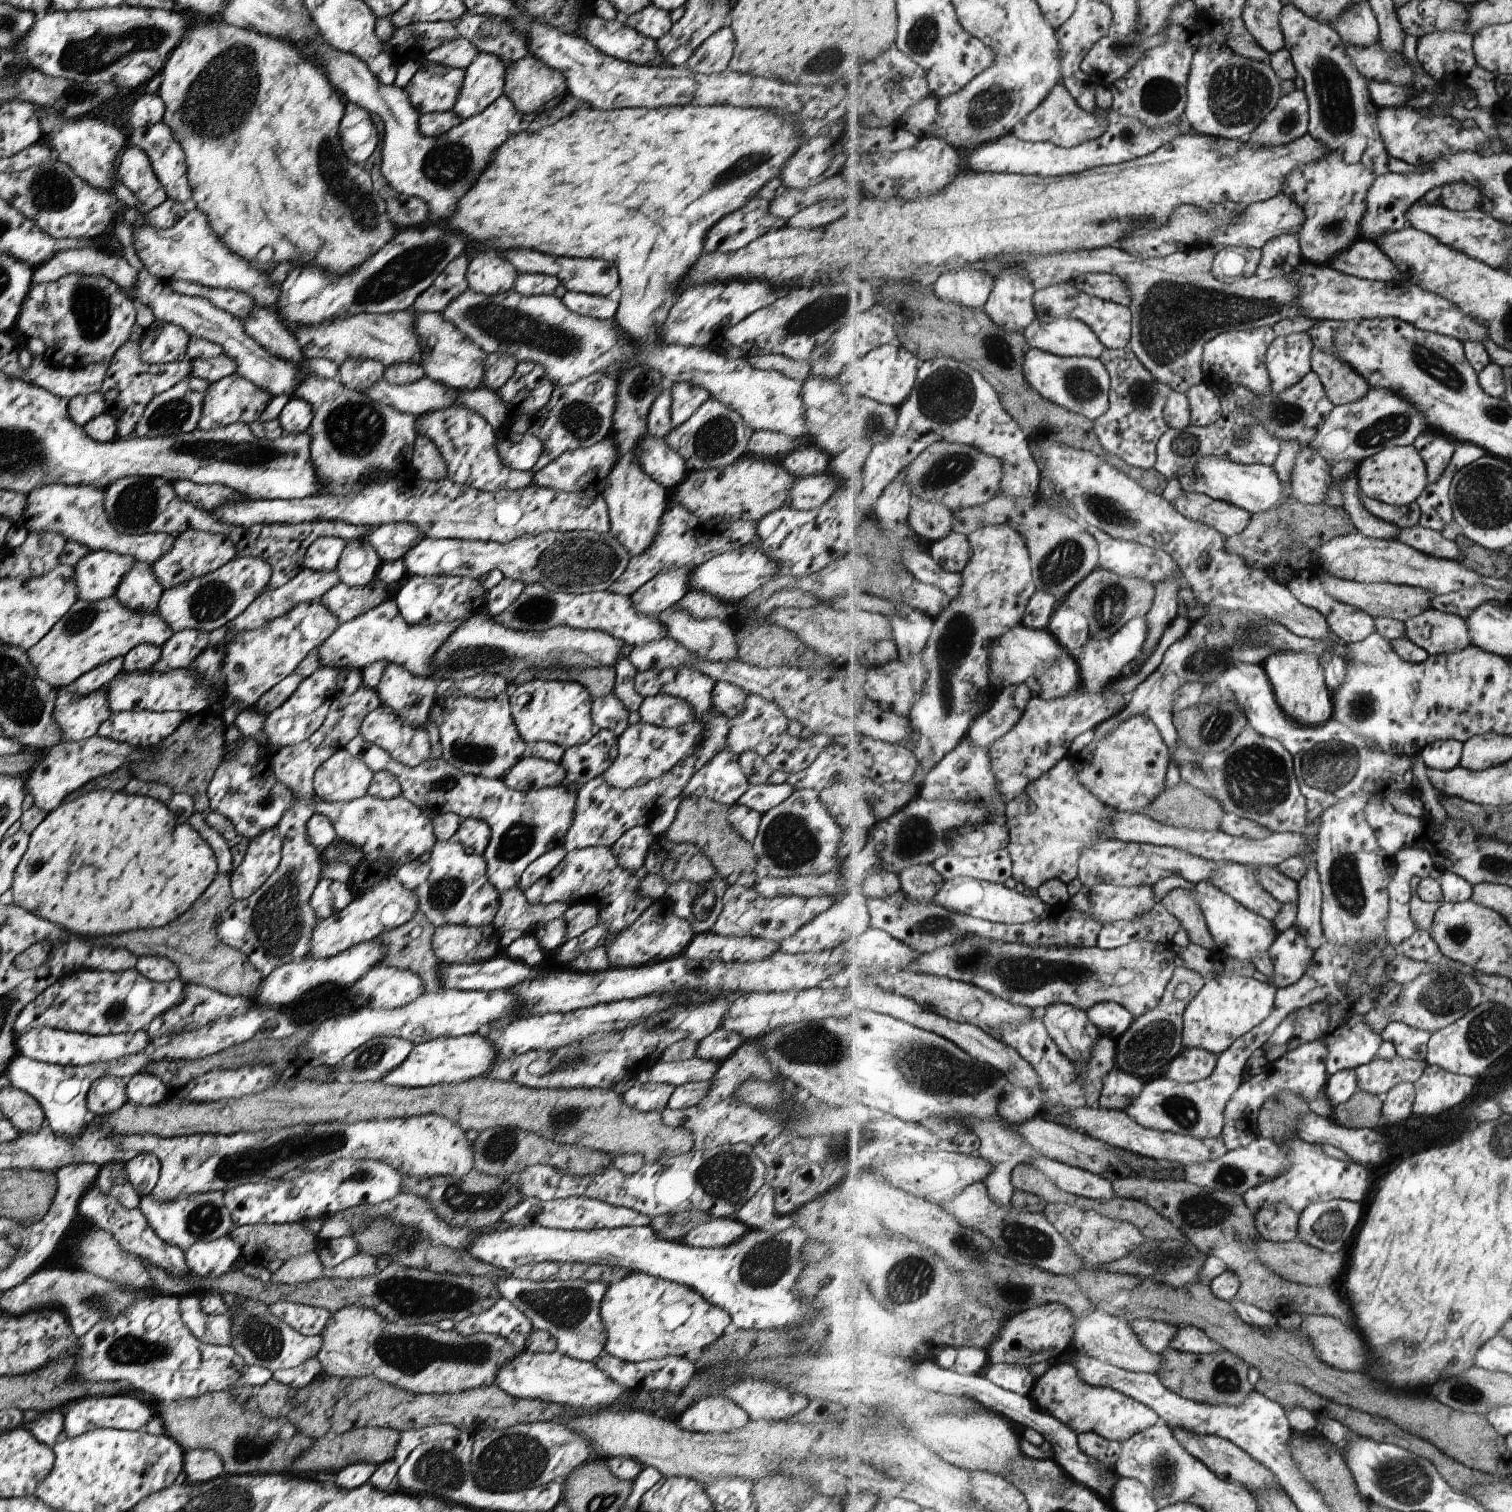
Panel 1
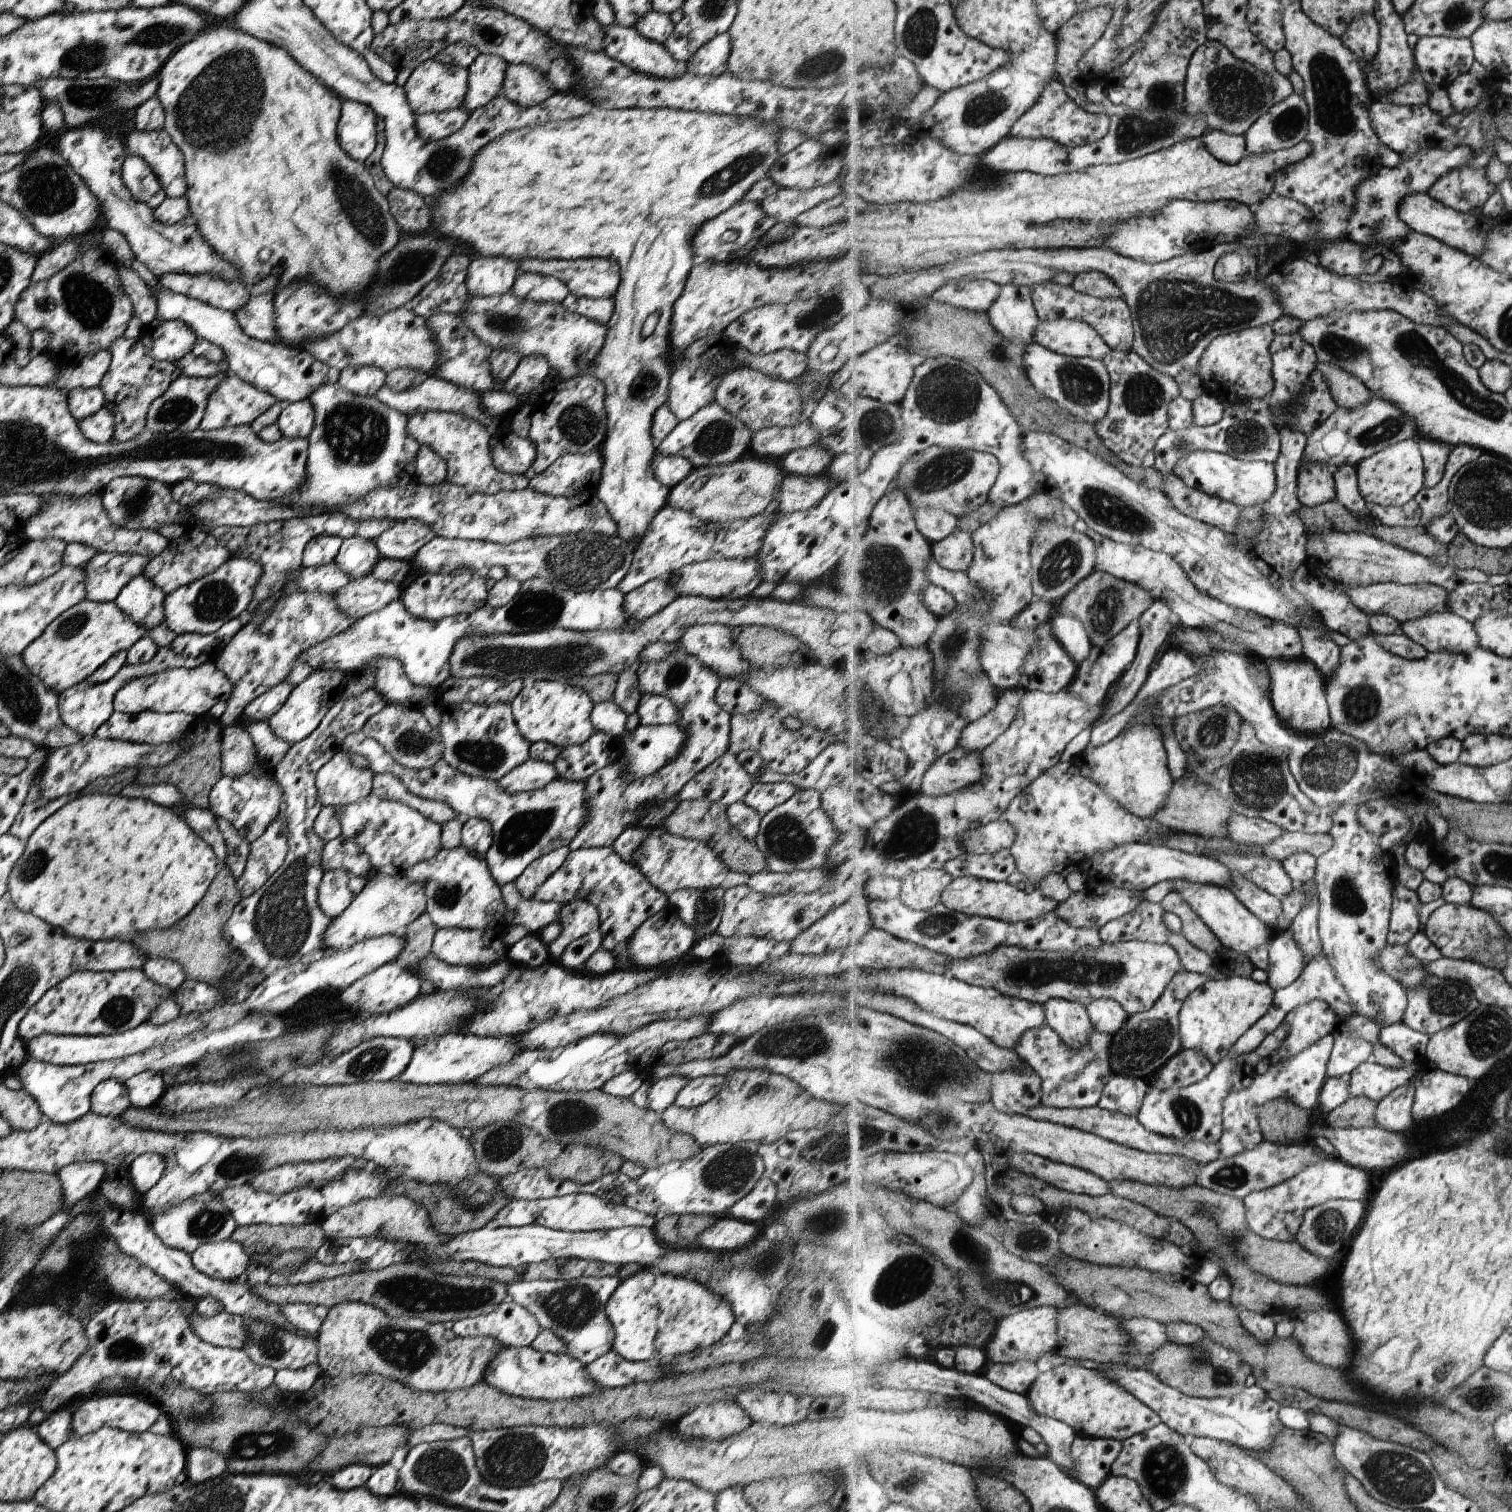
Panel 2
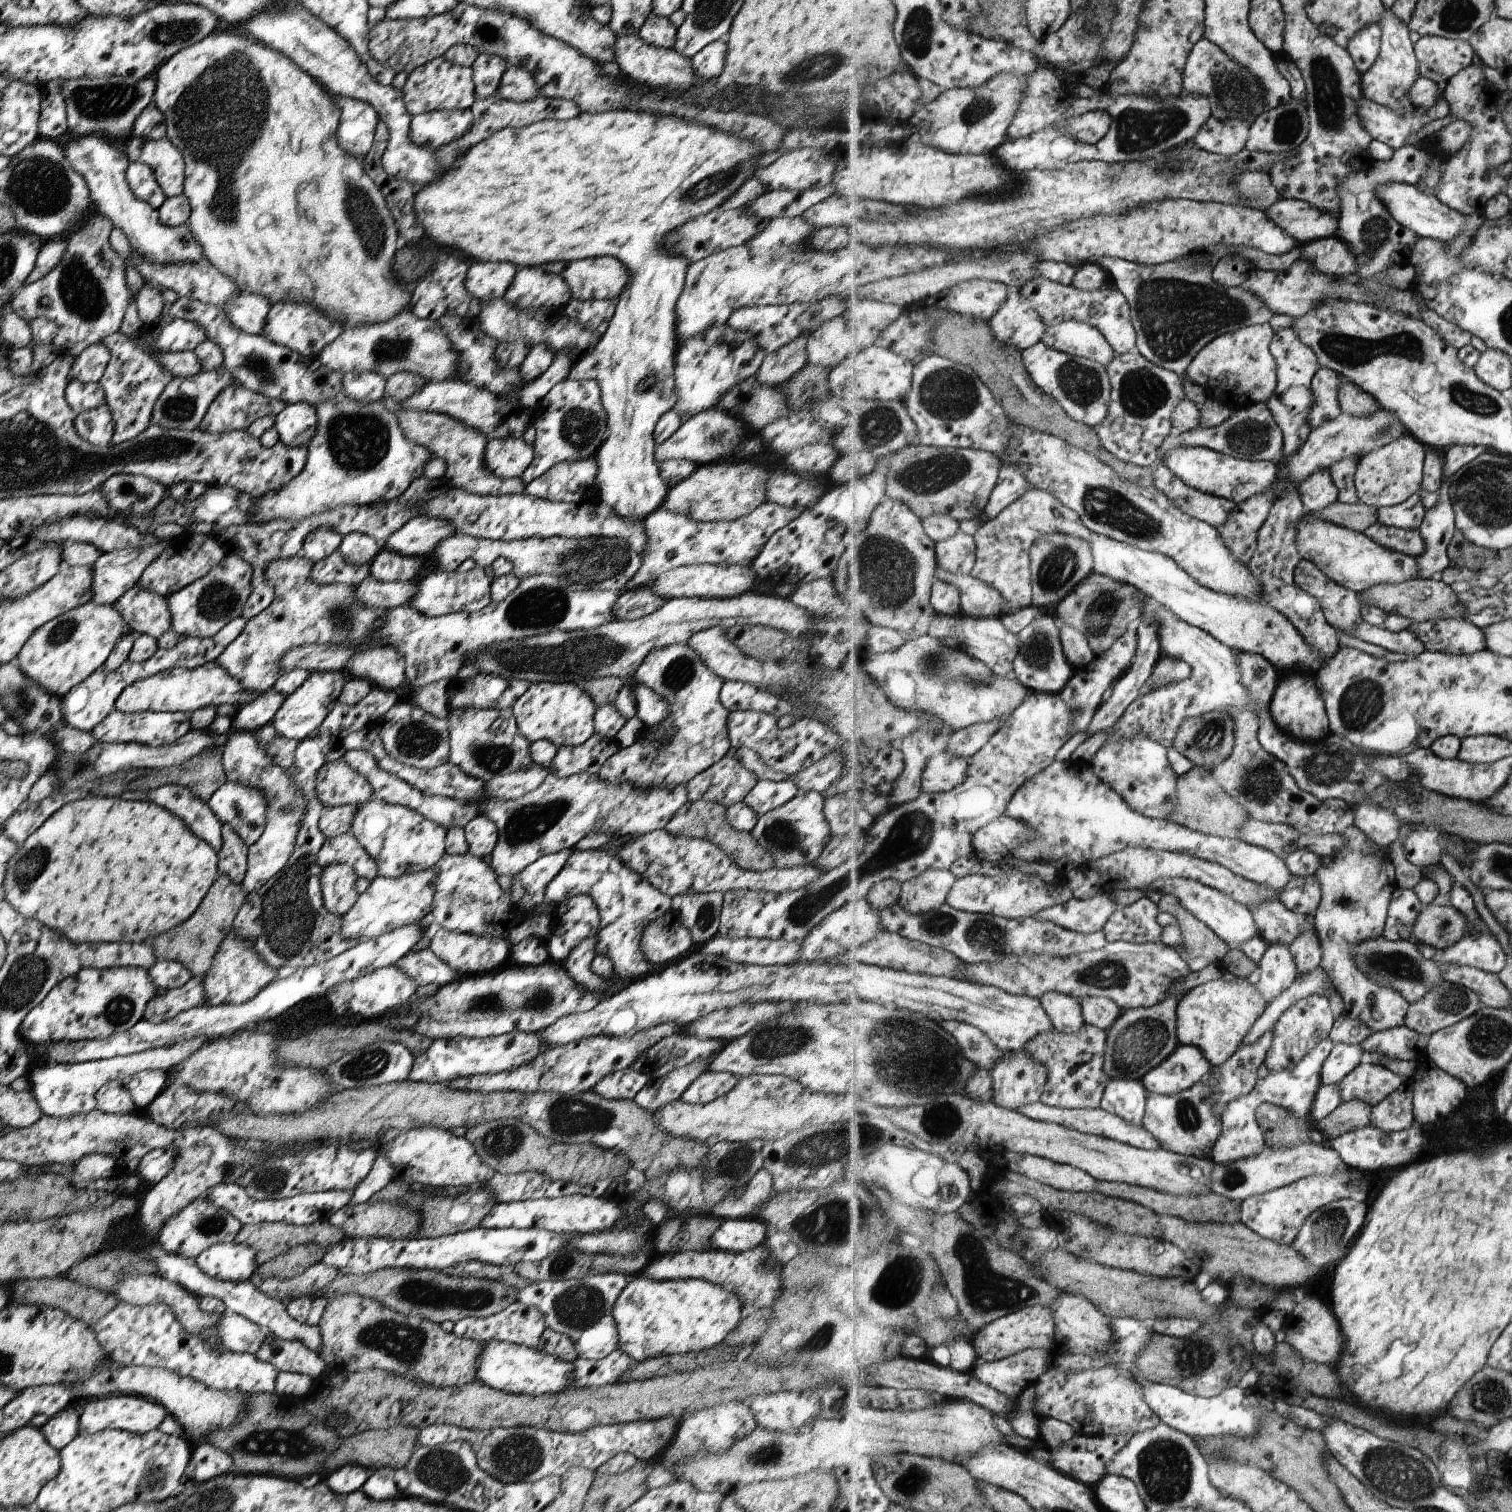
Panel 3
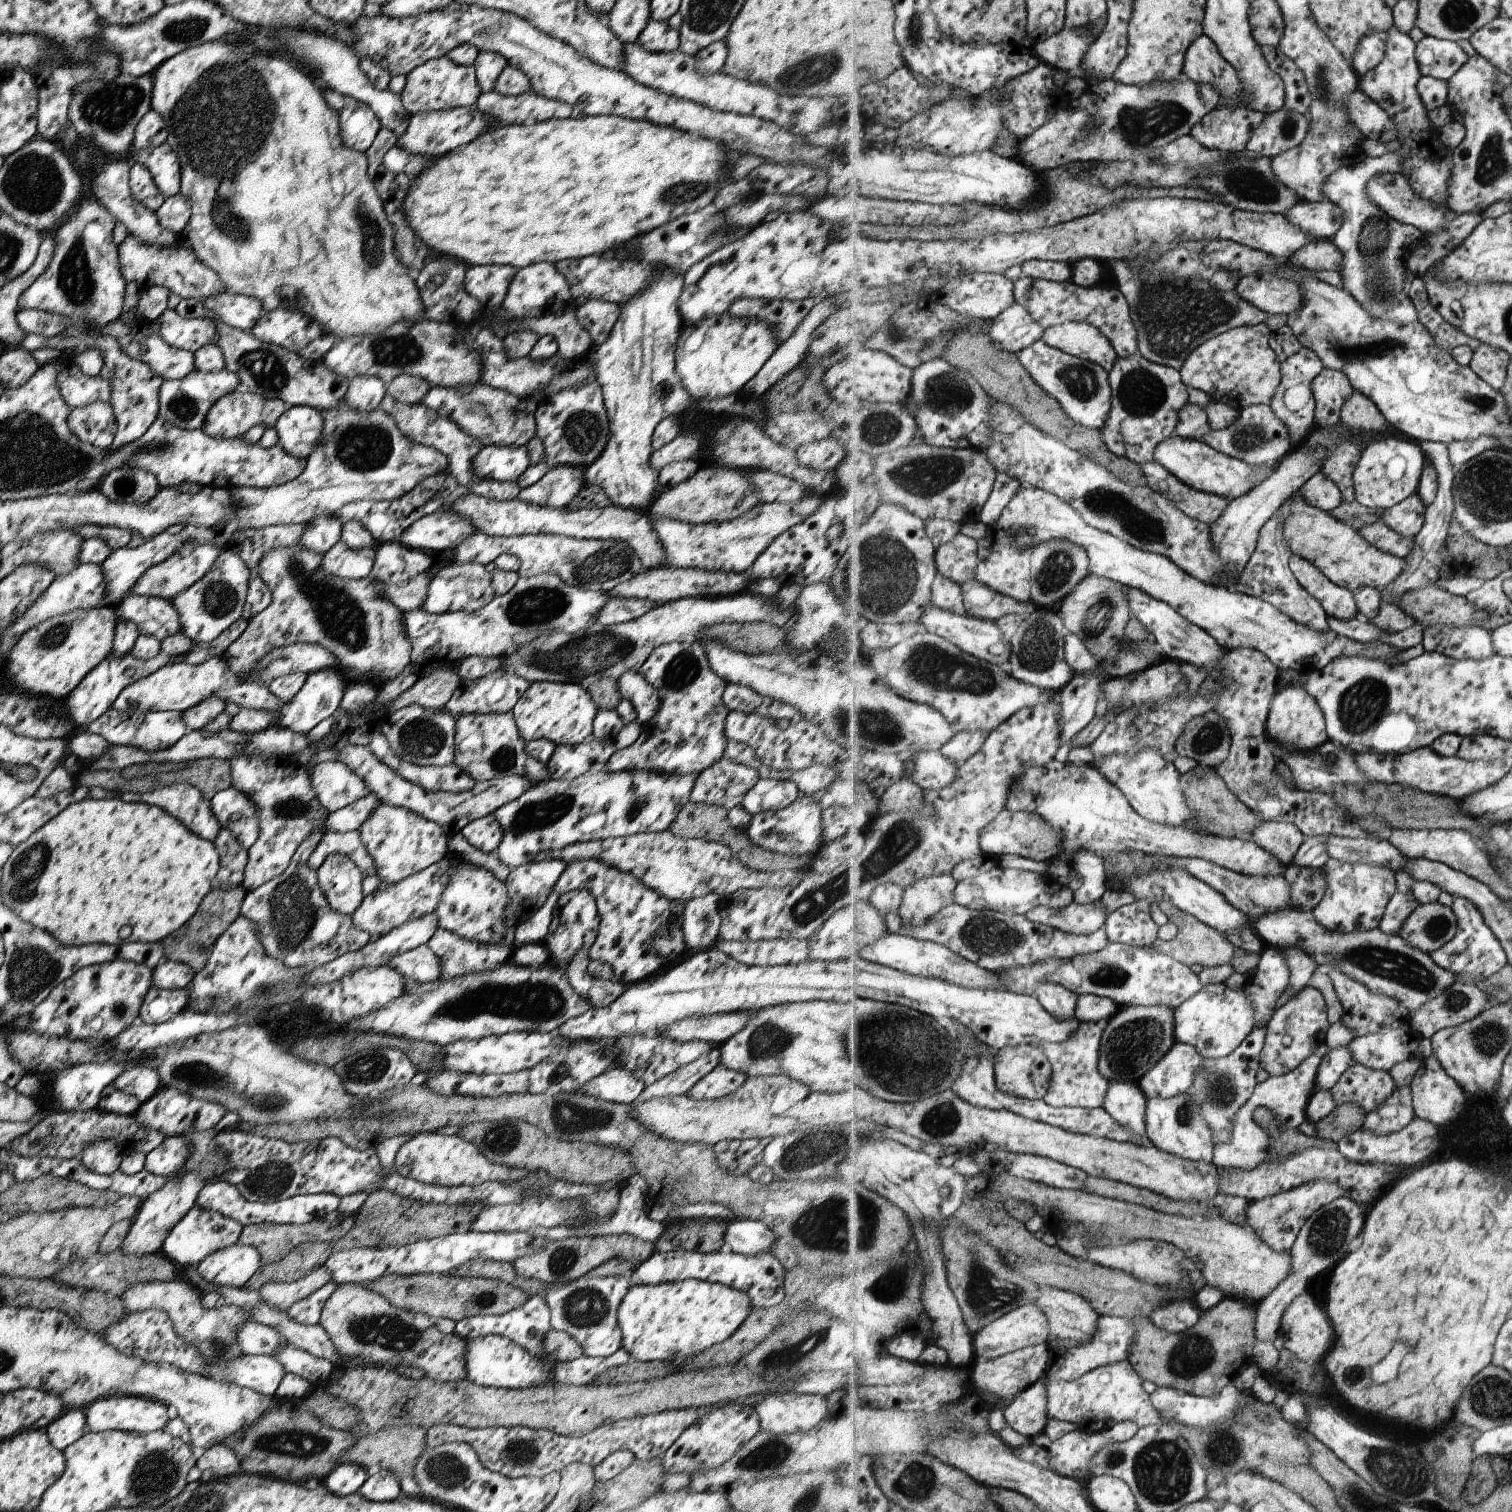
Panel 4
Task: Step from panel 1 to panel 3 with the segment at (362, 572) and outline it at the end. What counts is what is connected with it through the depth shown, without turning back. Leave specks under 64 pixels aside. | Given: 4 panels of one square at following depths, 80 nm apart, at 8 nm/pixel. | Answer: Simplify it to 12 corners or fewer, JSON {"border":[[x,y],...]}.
{"border":[[350,532],[338,551],[350,563],[370,563],[381,544],[369,535]]}

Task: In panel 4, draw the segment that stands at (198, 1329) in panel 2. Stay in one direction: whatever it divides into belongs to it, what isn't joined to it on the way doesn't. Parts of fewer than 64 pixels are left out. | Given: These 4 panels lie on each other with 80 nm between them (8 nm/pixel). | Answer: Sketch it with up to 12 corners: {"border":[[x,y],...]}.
{"border":[[244,1323],[243,1355],[273,1355],[283,1340],[275,1327]]}

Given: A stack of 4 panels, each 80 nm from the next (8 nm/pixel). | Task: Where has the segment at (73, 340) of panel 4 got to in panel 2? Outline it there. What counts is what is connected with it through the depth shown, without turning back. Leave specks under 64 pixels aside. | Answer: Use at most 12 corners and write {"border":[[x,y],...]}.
{"border":[[136,339],[108,346],[98,386],[111,441],[144,429],[151,402],[181,374]]}

